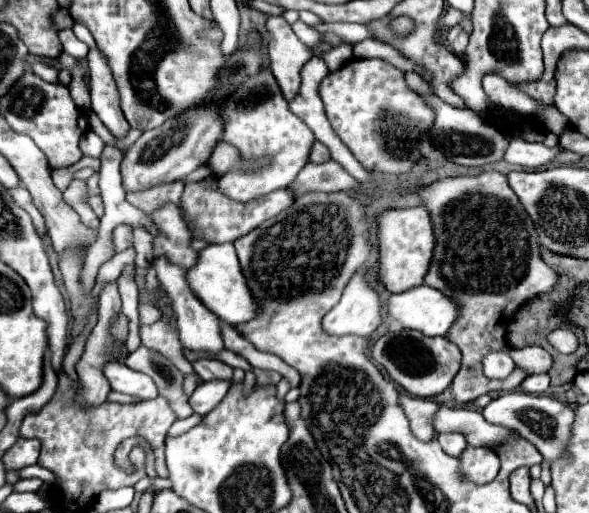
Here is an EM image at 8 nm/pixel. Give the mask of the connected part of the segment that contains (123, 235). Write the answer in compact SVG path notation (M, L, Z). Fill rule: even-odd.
M120 224L120 226L114 228L112 236L114 236L116 252L120 252L120 250L132 246L132 226L128 226L128 224Z

